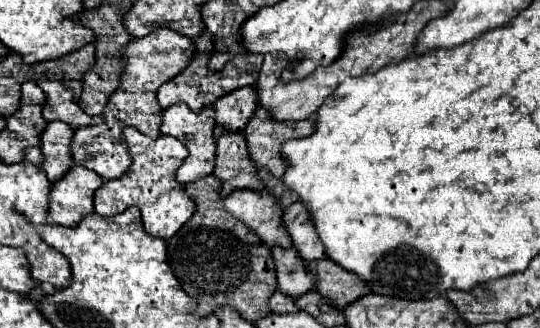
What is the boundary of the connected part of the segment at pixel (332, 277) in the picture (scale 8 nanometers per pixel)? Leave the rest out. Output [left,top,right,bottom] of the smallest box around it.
[311,258,371,310]

